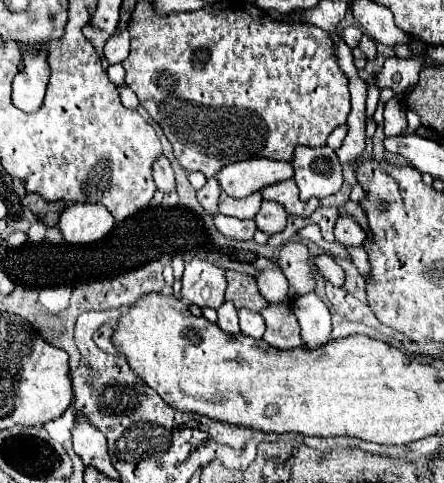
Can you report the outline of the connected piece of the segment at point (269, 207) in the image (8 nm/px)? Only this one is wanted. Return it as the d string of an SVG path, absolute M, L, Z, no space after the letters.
M263 201L261 209L255 217L257 229L267 233L267 235L275 235L279 231L285 229L287 223L287 213L283 211L283 207L279 207L279 203L271 203L271 201Z

